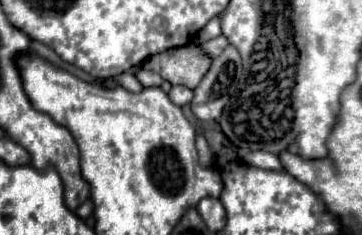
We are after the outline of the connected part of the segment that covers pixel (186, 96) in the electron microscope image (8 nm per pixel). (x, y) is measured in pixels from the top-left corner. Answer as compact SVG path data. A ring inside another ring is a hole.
M175 85L175 87L171 87L171 91L169 91L169 99L171 99L173 103L177 103L177 105L185 105L185 103L191 103L193 91L191 91L191 89L185 89L185 87L181 87L181 85Z

